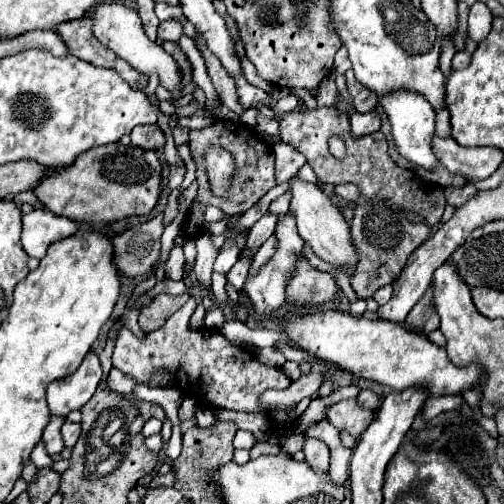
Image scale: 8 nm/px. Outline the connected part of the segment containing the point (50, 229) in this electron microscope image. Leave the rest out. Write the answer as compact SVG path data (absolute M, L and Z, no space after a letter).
M35 209L23 217L23 233L21 245L29 257L43 259L47 247L53 241L73 235L79 225L67 217L59 217L49 209Z

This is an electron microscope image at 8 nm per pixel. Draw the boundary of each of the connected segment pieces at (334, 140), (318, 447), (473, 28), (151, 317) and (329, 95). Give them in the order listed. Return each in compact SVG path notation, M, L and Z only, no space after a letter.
M333 135L333 137L329 139L329 151L331 151L331 155L333 155L335 159L339 159L339 161L345 159L345 155L347 155L347 147L345 147L341 135Z
M305 435L303 453L305 453L305 461L317 473L327 473L329 471L329 449L321 439L313 439L313 437Z
M475 3L469 11L469 37L473 41L481 41L491 31L491 11L483 3Z
M185 291L181 297L177 295L169 295L169 293L161 293L157 295L149 305L145 305L139 313L139 327L145 333L157 331L159 327L163 327L163 323L189 299L189 291Z
M329 74L325 77L319 85L316 96L318 107L333 107L337 99L337 87L335 83L335 75Z

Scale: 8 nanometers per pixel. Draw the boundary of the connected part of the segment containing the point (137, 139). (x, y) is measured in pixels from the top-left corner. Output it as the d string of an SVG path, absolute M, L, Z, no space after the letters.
M139 125L131 131L131 145L141 149L159 149L165 145L165 135L157 125Z

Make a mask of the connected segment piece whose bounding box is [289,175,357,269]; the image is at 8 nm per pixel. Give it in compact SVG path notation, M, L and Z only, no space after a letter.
M297 175L289 179L289 191L291 191L289 213L295 215L299 235L313 247L315 255L319 255L323 261L329 261L337 269L341 269L341 265L345 265L345 263L355 265L357 255L351 245L349 225L347 225L345 217L339 213L339 209L333 207L333 203L319 191L317 185L301 181Z

